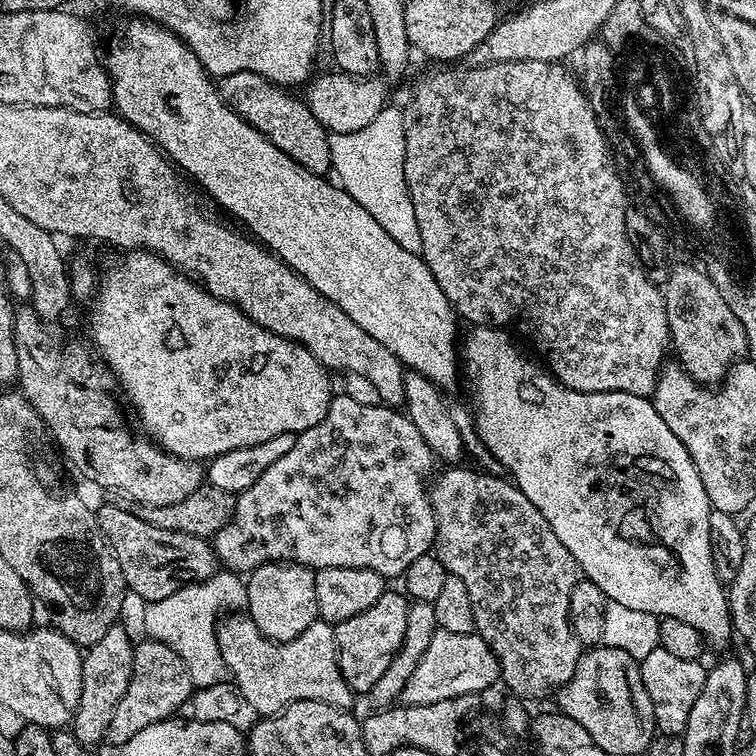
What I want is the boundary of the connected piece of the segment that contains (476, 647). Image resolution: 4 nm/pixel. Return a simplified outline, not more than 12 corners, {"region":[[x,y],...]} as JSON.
{"region":[[437,628],[400,700],[484,694],[500,660],[477,636]]}

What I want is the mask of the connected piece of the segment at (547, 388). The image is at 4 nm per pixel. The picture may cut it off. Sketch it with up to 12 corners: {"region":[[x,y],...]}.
{"region":[[476,326],[476,432],[609,602],[733,639],[651,399]]}

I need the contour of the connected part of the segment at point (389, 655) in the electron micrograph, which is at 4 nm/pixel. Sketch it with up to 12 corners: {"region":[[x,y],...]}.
{"region":[[386,590],[335,625],[342,678],[371,693],[406,638],[409,597]]}

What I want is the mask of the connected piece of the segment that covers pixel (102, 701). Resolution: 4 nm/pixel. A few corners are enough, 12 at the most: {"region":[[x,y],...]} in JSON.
{"region":[[113,626],[83,653],[70,731],[96,746],[132,681],[134,640]]}

